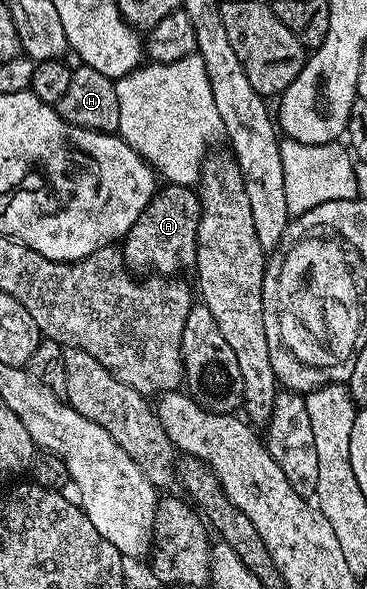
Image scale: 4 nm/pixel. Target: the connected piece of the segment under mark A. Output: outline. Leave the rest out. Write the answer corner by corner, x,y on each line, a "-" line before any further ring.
162,184
151,203
139,215
131,231
123,238
125,268
137,275
177,275
180,269
192,270
197,263
197,232
201,218
201,198
188,185

